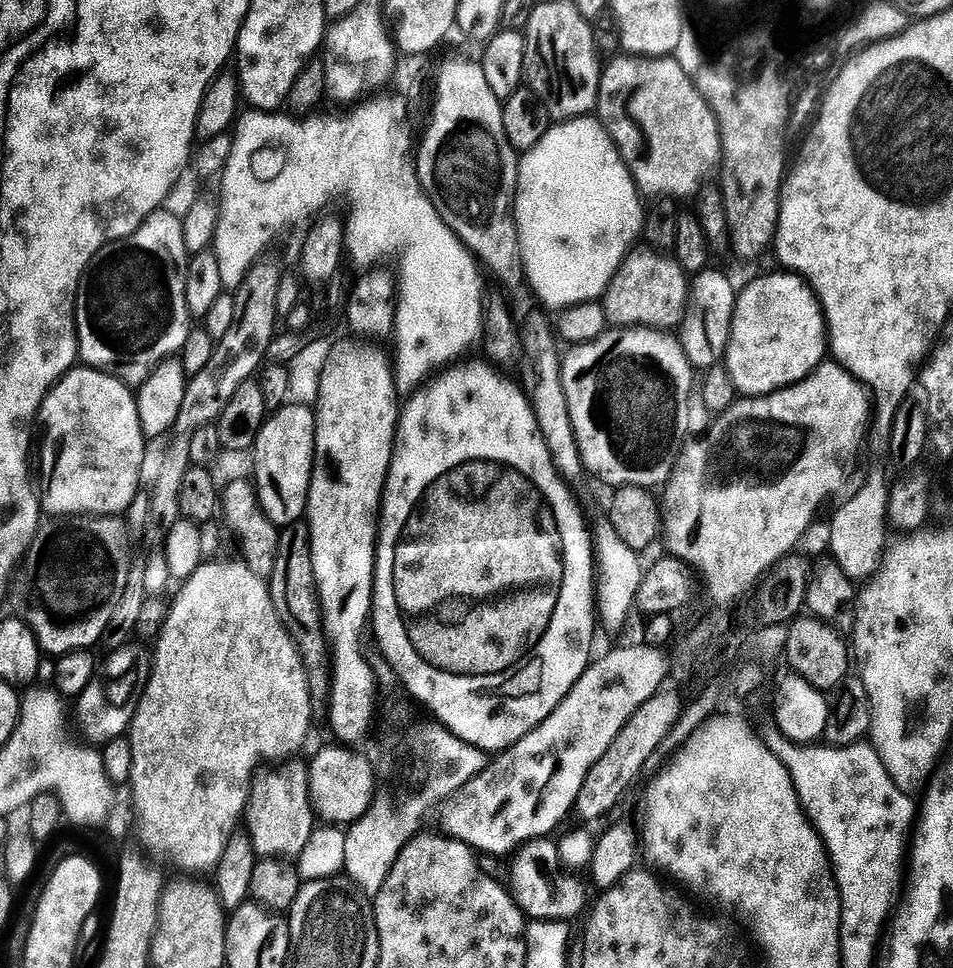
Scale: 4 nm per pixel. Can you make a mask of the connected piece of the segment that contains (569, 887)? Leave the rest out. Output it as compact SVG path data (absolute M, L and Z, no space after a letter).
M534 839L519 847L511 857L512 884L510 891L525 917L536 920L568 920L584 908L584 888L575 875L569 874L560 857L555 839Z

